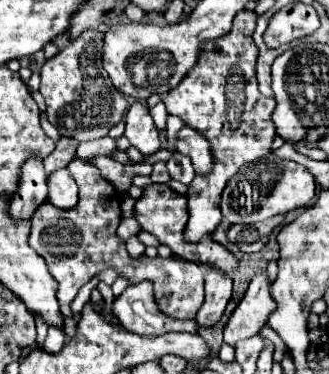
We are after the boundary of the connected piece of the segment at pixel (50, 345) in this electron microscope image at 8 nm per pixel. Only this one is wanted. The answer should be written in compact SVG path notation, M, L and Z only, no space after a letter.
M49 327L43 348L50 353L59 352L63 348L64 344L66 344L66 338L67 336L62 330L55 327Z

